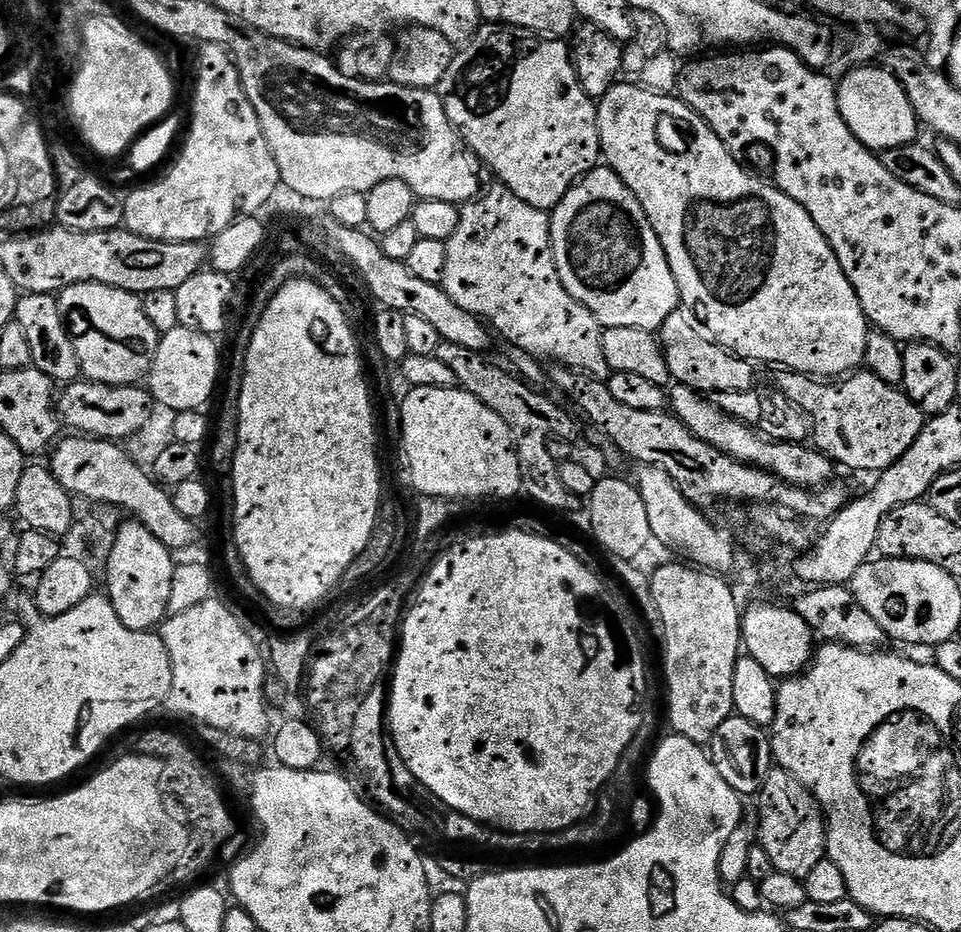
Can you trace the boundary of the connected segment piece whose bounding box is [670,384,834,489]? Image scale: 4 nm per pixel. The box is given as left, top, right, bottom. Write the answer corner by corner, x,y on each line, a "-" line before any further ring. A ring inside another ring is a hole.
676,384
670,392
670,408
677,420
680,420
702,442
714,446
722,454
733,456
735,460
740,460
743,464
753,464
756,468
763,468
779,478
783,483
793,485
797,488
823,488
825,484
833,479
832,471
834,465
827,456
820,453
815,446
803,444
784,444
780,440
769,440
768,437
760,435
748,427
743,420
736,420
732,416
727,416
718,406
714,406
707,395
695,392
692,388
687,388
685,384

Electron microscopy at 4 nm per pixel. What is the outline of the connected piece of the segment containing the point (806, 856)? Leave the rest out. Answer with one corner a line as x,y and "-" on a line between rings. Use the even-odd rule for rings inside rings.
776,766
760,789
759,800
758,845
769,856
775,871
804,880
826,858
826,817
815,794
793,773

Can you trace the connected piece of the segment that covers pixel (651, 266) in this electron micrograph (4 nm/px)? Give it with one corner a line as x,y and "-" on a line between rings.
597,166
593,168
592,171
580,177
580,179
576,181
576,185
568,191
566,198
562,198
560,205
558,205
557,208
551,209
550,227
552,229
552,253
554,254
556,269
562,278
562,286
566,286
566,290
577,302
589,308
594,314
594,318
604,328
634,326
638,330
656,332
666,322
666,318
670,318
670,314
674,314
681,307
678,286
674,282
674,274
670,270
670,262
662,250
662,242
658,238
658,234
654,234
654,230
650,226
650,222
646,218
646,214
642,210
638,198
634,198
634,194
622,182
622,178
618,178
618,174
612,171
611,168
607,166

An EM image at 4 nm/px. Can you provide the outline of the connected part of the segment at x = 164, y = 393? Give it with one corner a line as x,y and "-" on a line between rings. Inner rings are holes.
179,327
161,335
152,369
146,377
147,391
159,407
161,404
164,408
172,408
173,413
205,407
220,376
220,352
216,343
213,337
189,328

